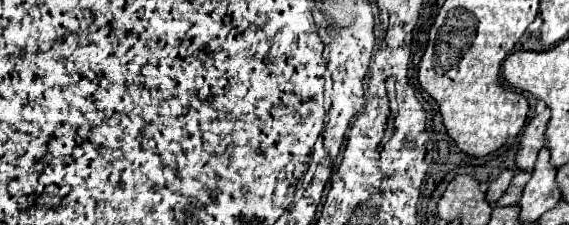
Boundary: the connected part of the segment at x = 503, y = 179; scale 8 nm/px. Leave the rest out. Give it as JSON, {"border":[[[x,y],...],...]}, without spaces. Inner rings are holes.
{"border":[[[505,168],[493,182],[489,182],[489,190],[487,190],[487,202],[495,202],[503,196],[503,192],[507,190],[509,182],[513,180],[513,170]]]}

